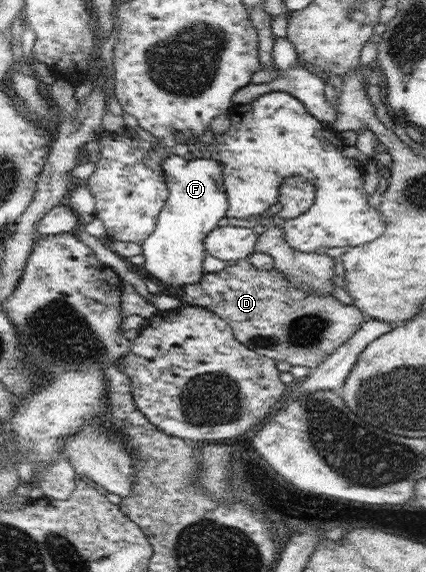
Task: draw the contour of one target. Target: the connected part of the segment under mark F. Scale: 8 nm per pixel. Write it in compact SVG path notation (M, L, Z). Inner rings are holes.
M199 152L196 158L188 160L178 156L177 153L163 159L162 167L166 184L169 186L169 196L159 213L153 233L140 244L143 249L141 254L145 256L143 268L150 278L155 278L169 287L177 288L178 285L199 284L199 280L205 273L203 272L204 255L207 253L204 247L205 237L221 224L219 220L226 216L228 209L221 164L214 155Z

